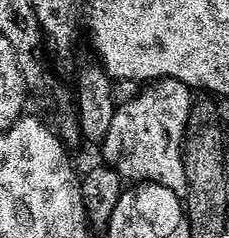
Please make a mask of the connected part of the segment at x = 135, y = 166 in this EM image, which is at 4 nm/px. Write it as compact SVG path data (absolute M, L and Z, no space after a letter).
M170 78L150 82L146 87L149 87L146 91L118 106L99 151L105 154L104 162L116 170L122 180L148 181L171 191L184 192L181 144L185 142L185 129L191 122L194 92L183 81Z

